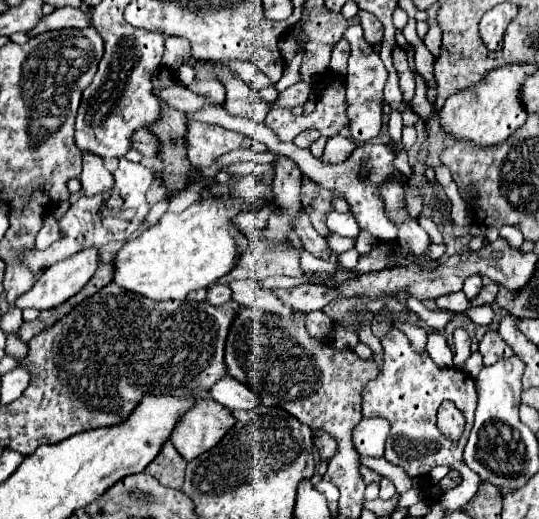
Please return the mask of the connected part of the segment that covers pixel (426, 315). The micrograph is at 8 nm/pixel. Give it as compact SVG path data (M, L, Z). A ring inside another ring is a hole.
M414 297L408 300L407 306L409 310L416 313L429 328L437 331L442 330L449 322L450 317L454 315L454 313L450 311L432 311Z

